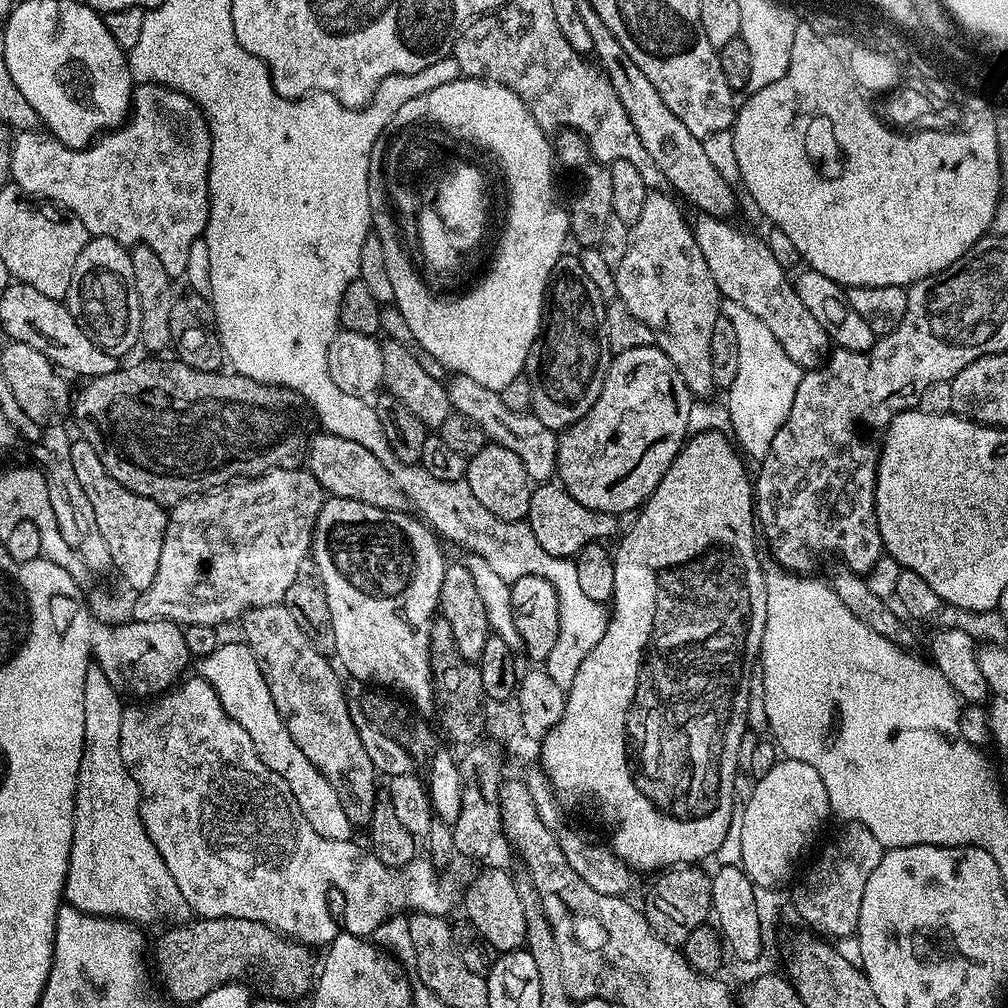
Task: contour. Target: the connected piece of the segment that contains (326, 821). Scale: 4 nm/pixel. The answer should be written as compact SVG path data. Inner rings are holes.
M237 642L237 644L221 643L215 650L208 653L199 661L199 679L205 680L211 688L218 694L226 714L250 734L250 742L254 742L254 750L258 750L258 758L290 786L294 798L300 803L302 814L306 814L306 822L322 834L322 838L331 840L352 840L354 834L353 825L350 823L346 810L342 810L342 802L326 782L326 778L298 750L294 738L290 738L290 730L286 730L284 719L278 714L274 706L274 698L270 698L270 686L266 686L266 678L262 678L262 670L258 670L258 662L254 654L248 649L247 644Z

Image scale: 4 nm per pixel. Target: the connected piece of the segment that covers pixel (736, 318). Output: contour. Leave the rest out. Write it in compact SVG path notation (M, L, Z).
M724 300L722 314L726 318L730 318L730 322L734 322L734 330L738 333L738 378L734 378L734 386L726 389L728 424L736 431L734 440L739 451L745 457L753 456L753 461L759 462L770 450L770 442L774 442L774 434L778 434L782 422L786 422L786 418L790 414L790 406L794 406L794 394L798 394L798 382L802 370L792 361L790 354L786 354L786 350L782 350L782 346L778 346L778 338L774 338L774 334L770 334L770 329L764 323L758 322L758 318L754 318L754 314L750 314L750 310L742 310L742 306L738 306L738 302Z

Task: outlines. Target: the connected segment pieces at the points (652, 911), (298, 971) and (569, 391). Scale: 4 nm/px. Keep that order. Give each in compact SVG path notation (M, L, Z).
M673 866L661 871L644 896L642 911L648 925L668 944L683 945L689 934L703 925L712 912L711 879L709 873L700 868L703 867Z
M196 918L193 924L172 928L156 940L150 960L164 988L180 1004L192 1006L220 984L239 981L240 976L269 980L277 997L307 997L314 987L313 949L281 936L262 922L246 918Z
M579 255L561 256L560 261L554 266L552 277L548 280L544 319L526 365L526 375L532 387L530 411L533 416L539 418L542 426L553 430L569 428L586 414L586 410L590 410L590 406L594 406L608 373L608 364L614 355L606 342L605 303L602 294L598 294L598 286L594 286L594 282L590 282L589 276L586 275L586 270L582 270Z

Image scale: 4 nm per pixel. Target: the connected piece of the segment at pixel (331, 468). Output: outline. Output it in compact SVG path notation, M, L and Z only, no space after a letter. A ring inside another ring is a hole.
M321 431L320 436L313 435L306 449L306 468L312 477L323 486L325 493L341 496L354 502L362 502L370 506L384 508L388 512L402 512L409 507L404 492L392 481L391 474L358 442L350 442L350 438L335 436Z

